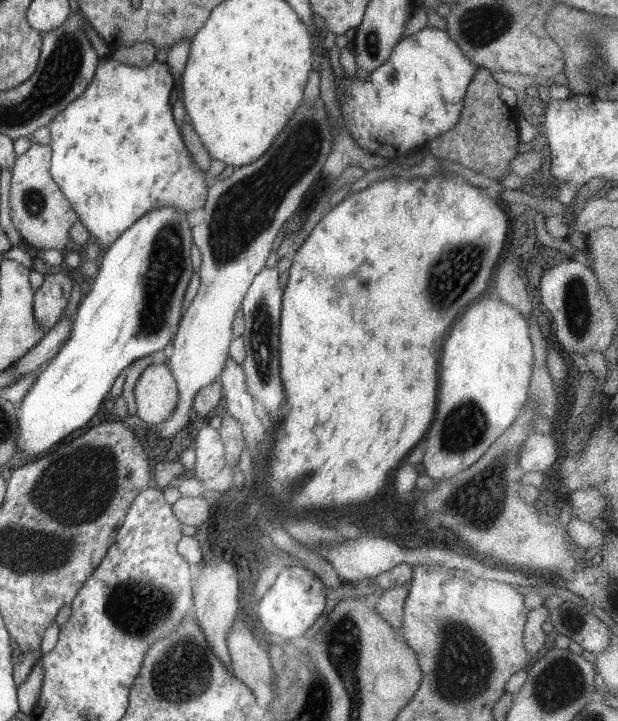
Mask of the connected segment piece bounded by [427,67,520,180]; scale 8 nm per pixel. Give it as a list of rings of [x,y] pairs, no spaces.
[[[477,68],[466,90],[462,112],[454,128],[428,140],[430,152],[441,160],[451,160],[487,178],[499,180],[510,174],[510,162],[518,156],[520,130],[517,117],[500,98],[501,85],[488,69]]]

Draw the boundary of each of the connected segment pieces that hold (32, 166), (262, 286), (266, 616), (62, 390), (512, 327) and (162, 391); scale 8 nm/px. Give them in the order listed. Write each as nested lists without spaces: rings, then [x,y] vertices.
[[[37,143],[32,144],[24,154],[16,158],[11,171],[10,217],[27,246],[38,250],[57,249],[66,252],[71,242],[68,230],[79,220],[72,204],[65,198],[50,174],[51,157],[51,146]]]
[[[272,264],[267,265],[261,272],[258,272],[256,274],[256,278],[254,278],[254,282],[250,284],[250,288],[248,288],[248,292],[246,292],[246,296],[244,296],[244,300],[242,300],[241,305],[241,312],[243,313],[243,320],[244,320],[244,333],[242,334],[242,340],[244,340],[244,362],[242,362],[242,370],[244,370],[244,382],[246,382],[246,390],[248,390],[248,394],[252,396],[254,399],[254,402],[259,401],[260,404],[264,407],[266,414],[268,416],[276,419],[276,425],[277,422],[280,420],[277,413],[274,413],[275,410],[277,410],[281,405],[282,402],[284,402],[284,399],[286,398],[286,392],[284,392],[284,386],[282,383],[282,376],[280,375],[280,350],[279,350],[279,333],[280,333],[280,318],[281,318],[281,309],[282,309],[282,298],[283,298],[283,291],[282,288],[280,288],[280,284],[278,283],[278,279],[281,271],[278,270],[276,266],[273,266]]]
[[[284,565],[272,587],[256,604],[257,616],[267,633],[277,634],[285,641],[302,637],[306,630],[323,614],[326,588],[322,580],[308,568]]]
[[[154,208],[154,210],[150,210],[150,212],[144,214],[142,218],[136,220],[136,223],[132,224],[131,228],[128,228],[128,230],[122,233],[121,236],[110,245],[110,248],[108,248],[104,256],[102,256],[100,268],[94,283],[90,286],[88,294],[84,294],[82,296],[82,301],[78,304],[78,310],[76,310],[74,319],[72,319],[72,330],[70,330],[68,340],[62,344],[62,348],[58,350],[58,354],[48,362],[46,370],[42,370],[42,372],[36,376],[32,388],[28,390],[28,394],[20,400],[20,405],[17,406],[18,436],[16,436],[16,446],[14,446],[16,452],[22,452],[26,456],[42,454],[42,452],[46,452],[53,448],[58,442],[62,442],[68,434],[72,434],[72,432],[86,426],[98,410],[100,410],[100,404],[104,402],[107,394],[111,392],[116,378],[118,378],[121,373],[124,373],[124,370],[132,364],[132,362],[135,362],[144,356],[169,349],[170,344],[178,331],[180,318],[183,315],[185,293],[188,289],[188,284],[192,279],[193,264],[190,254],[192,243],[192,234],[186,212],[176,210],[176,208]]]
[[[484,297],[472,304],[458,324],[452,326],[450,336],[444,342],[444,352],[440,360],[440,390],[438,390],[438,410],[428,432],[428,450],[424,454],[426,475],[435,481],[452,478],[466,470],[506,432],[516,420],[518,412],[524,408],[529,398],[529,387],[534,367],[534,356],[527,318],[510,304],[498,298]]]
[[[166,363],[148,366],[134,386],[134,398],[136,415],[151,429],[168,420],[178,402],[176,380],[169,366]]]

